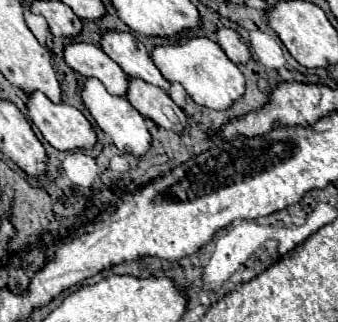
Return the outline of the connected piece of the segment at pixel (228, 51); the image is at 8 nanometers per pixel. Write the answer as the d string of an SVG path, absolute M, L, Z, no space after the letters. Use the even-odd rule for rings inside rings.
M227 27L217 29L217 43L221 45L221 49L225 51L225 55L235 65L243 65L243 63L247 63L251 59L249 47L245 45L243 37L237 31L233 31L233 29L227 29Z

